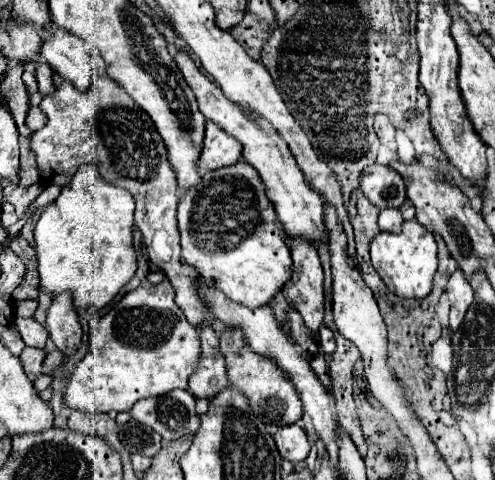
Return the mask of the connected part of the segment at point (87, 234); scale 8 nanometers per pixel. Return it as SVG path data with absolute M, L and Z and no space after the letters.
M84 164L78 168L76 176L70 180L68 186L62 188L56 202L46 206L40 220L34 226L34 248L38 256L38 272L40 284L38 290L56 298L60 292L70 292L76 310L88 308L104 308L114 300L122 286L136 272L136 252L132 246L132 220L134 216L134 198L126 188L118 188L108 184L92 164Z

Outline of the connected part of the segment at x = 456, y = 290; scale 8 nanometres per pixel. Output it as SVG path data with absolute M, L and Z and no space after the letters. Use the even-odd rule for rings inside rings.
M460 270L450 274L448 284L446 284L446 296L450 300L450 330L456 332L464 320L466 308L470 308L470 304L474 300L472 286L468 284L466 276Z

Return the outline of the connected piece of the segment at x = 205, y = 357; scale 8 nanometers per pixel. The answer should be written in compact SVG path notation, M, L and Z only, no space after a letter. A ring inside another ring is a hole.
M200 324L200 364L190 376L190 390L196 398L212 398L220 388L226 388L226 368L224 368L224 356L220 354L216 332L210 324Z

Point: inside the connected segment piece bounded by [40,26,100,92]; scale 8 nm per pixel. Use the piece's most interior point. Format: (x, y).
(68, 57)

